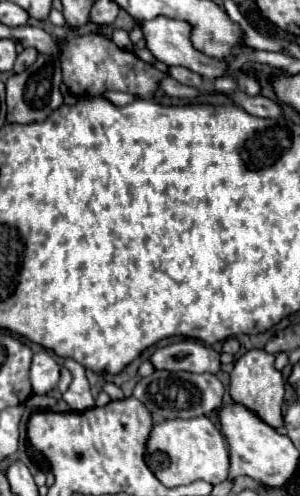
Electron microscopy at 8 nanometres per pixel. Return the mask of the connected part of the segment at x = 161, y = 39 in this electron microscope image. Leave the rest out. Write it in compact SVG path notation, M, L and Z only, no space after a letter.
M155 17L151 21L137 21L137 27L143 31L143 37L147 41L147 49L153 53L153 57L169 67L173 65L183 65L195 73L199 73L203 79L217 79L217 77L223 77L225 71L227 71L227 63L223 61L217 61L217 59L211 59L207 55L203 55L201 51L197 51L191 41L189 41L189 35L191 35L191 25L185 23L185 21L179 21L179 19L169 19L169 17Z

